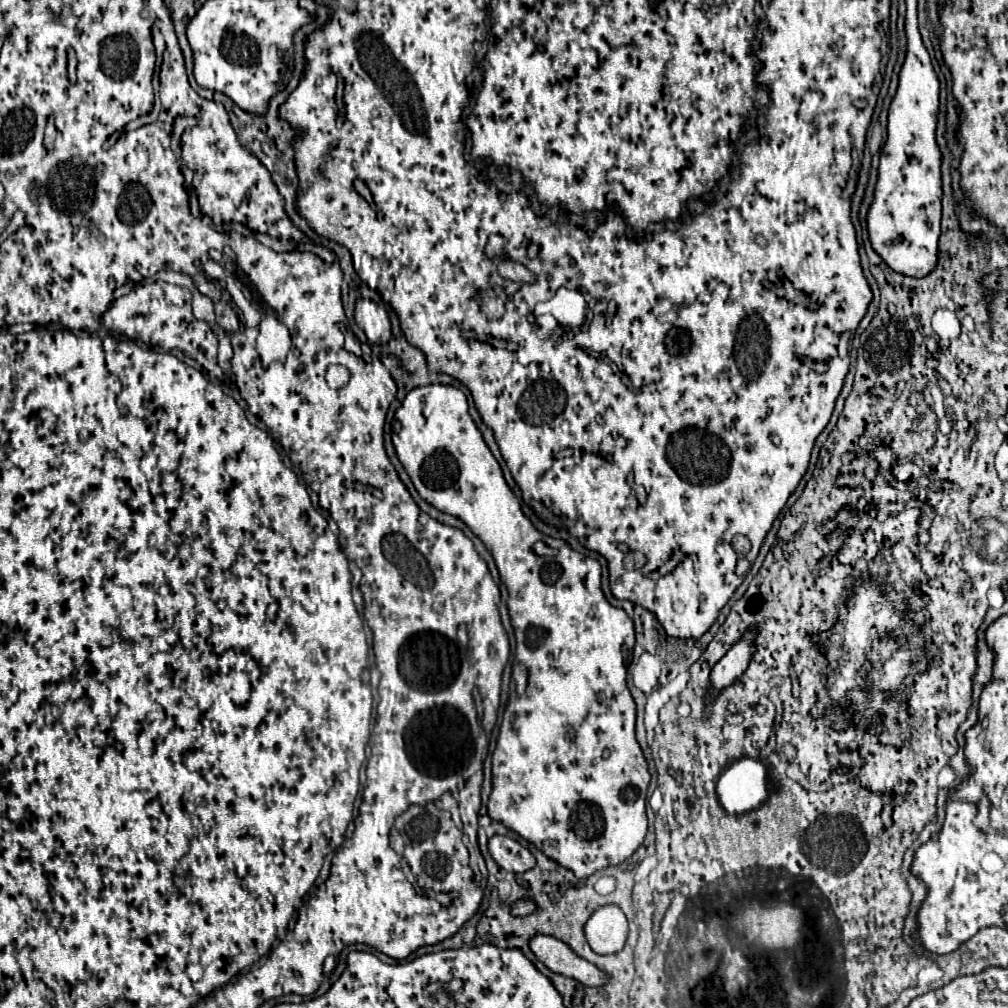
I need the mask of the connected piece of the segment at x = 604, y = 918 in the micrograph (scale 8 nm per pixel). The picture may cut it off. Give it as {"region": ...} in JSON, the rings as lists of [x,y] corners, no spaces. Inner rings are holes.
{"region":[[[604,905],[592,913],[584,931],[590,947],[600,955],[608,955],[624,947],[628,937],[628,921],[616,905]]]}

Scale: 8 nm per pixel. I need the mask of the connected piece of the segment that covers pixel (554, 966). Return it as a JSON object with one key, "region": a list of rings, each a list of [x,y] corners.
{"region":[[[538,933],[528,941],[528,945],[532,953],[556,973],[574,977],[586,987],[600,987],[608,983],[608,973],[596,969],[596,965],[592,965],[590,961],[584,961],[578,955],[574,955],[572,949],[562,941],[558,941],[556,937]]]}

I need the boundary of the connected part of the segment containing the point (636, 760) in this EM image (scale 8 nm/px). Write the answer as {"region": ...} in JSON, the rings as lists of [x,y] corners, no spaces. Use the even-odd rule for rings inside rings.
{"region":[[[426,385],[426,387],[416,387],[412,389],[406,399],[402,401],[402,405],[395,412],[395,419],[400,421],[402,429],[396,435],[394,447],[398,453],[400,463],[404,465],[406,473],[410,475],[416,491],[420,493],[420,497],[424,501],[428,501],[430,505],[434,505],[436,509],[440,509],[442,513],[450,513],[454,517],[458,517],[460,521],[464,521],[468,525],[468,529],[484,543],[484,547],[492,553],[496,567],[498,567],[500,579],[508,590],[508,611],[510,611],[510,621],[516,633],[516,661],[524,663],[528,669],[528,687],[522,695],[516,693],[516,689],[510,689],[510,699],[504,711],[504,719],[500,725],[500,737],[498,737],[498,745],[494,749],[492,755],[492,773],[494,773],[494,787],[490,793],[490,801],[488,801],[488,815],[494,821],[504,823],[508,829],[516,831],[520,837],[524,837],[526,841],[534,843],[546,857],[554,859],[558,865],[570,869],[578,879],[586,879],[592,873],[596,873],[598,869],[606,869],[610,865],[618,865],[622,861],[626,861],[644,841],[646,837],[646,829],[648,829],[648,821],[646,821],[646,789],[650,783],[650,773],[648,773],[648,765],[646,759],[642,755],[640,745],[636,743],[634,737],[634,721],[636,721],[636,703],[628,691],[626,685],[626,675],[628,675],[628,663],[632,659],[632,649],[634,649],[634,623],[628,617],[628,613],[620,607],[614,607],[606,601],[602,589],[600,589],[600,563],[596,559],[588,559],[588,555],[576,553],[572,551],[564,541],[554,539],[554,549],[558,551],[552,557],[540,557],[532,551],[534,543],[540,539],[546,539],[532,523],[530,519],[522,513],[520,503],[516,499],[516,495],[512,493],[512,489],[508,487],[502,469],[498,465],[498,461],[494,459],[492,451],[488,449],[488,445],[482,439],[482,433],[478,431],[478,427],[474,425],[470,413],[468,413],[468,403],[466,403],[466,395],[450,385]]]}

